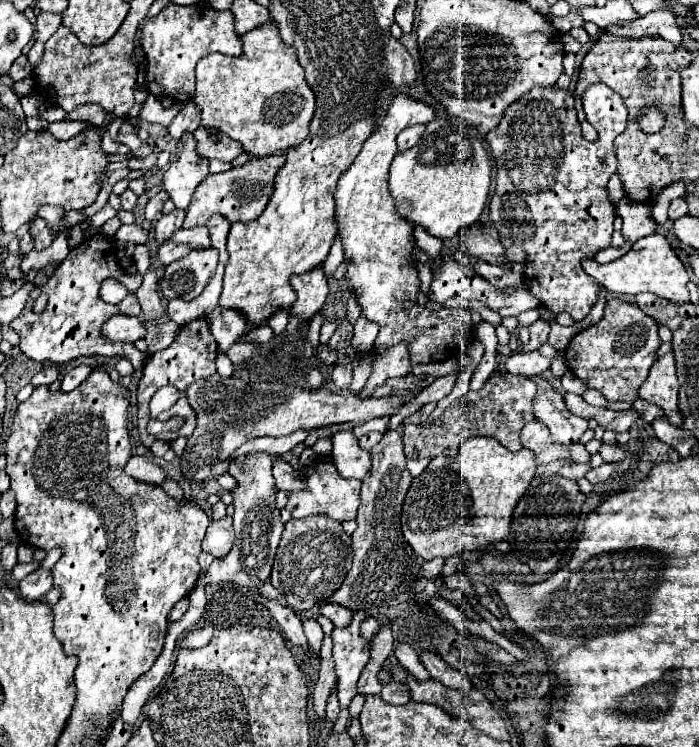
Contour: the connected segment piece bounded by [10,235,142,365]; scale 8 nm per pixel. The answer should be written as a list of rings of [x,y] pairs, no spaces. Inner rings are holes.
[[[94,235],[86,239],[68,253],[68,257],[54,269],[52,277],[44,285],[32,289],[22,313],[10,323],[10,327],[20,335],[20,351],[38,363],[62,365],[76,359],[76,333],[96,335],[102,333],[102,323],[114,315],[140,315],[140,303],[136,299],[140,283],[140,275],[126,273],[120,267],[114,241],[106,239],[104,235]],[[108,277],[118,279],[128,289],[128,295],[116,305],[108,305],[98,297],[98,289]],[[40,293],[48,293],[50,299],[46,311],[36,315],[32,311],[32,303]]]

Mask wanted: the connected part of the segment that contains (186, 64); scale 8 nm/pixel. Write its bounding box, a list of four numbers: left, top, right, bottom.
[140,3,242,103]

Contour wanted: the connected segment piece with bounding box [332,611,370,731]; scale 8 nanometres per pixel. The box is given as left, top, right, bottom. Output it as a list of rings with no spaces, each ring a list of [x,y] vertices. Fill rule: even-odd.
[[[356,611],[350,619],[348,627],[334,629],[334,661],[336,661],[336,675],[338,675],[338,699],[340,699],[340,715],[334,723],[334,731],[344,731],[348,719],[348,705],[356,697],[356,683],[370,659],[370,645],[368,639],[360,633],[360,623],[368,615],[364,611]]]

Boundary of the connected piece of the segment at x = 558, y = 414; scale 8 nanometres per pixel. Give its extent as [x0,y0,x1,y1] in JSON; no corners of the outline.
[532,389,588,443]

